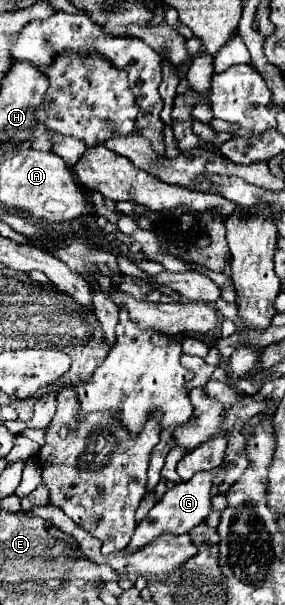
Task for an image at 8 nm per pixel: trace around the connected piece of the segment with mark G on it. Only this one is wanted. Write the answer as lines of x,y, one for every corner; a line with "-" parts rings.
199,471
193,479
177,483
173,489
167,489
167,493
153,505
153,509
147,513
147,523
137,525
135,535
131,543
127,545
127,551
137,551
139,547
147,545
151,539
159,537
161,533
189,533
193,527
205,521
205,517
211,513
211,487
213,487
213,471

